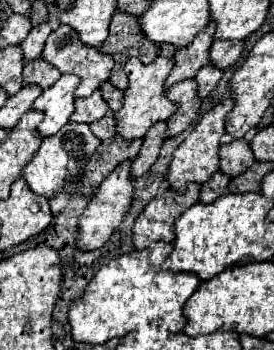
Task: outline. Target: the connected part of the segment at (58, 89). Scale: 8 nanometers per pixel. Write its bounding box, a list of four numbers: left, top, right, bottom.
[33,74,79,136]

